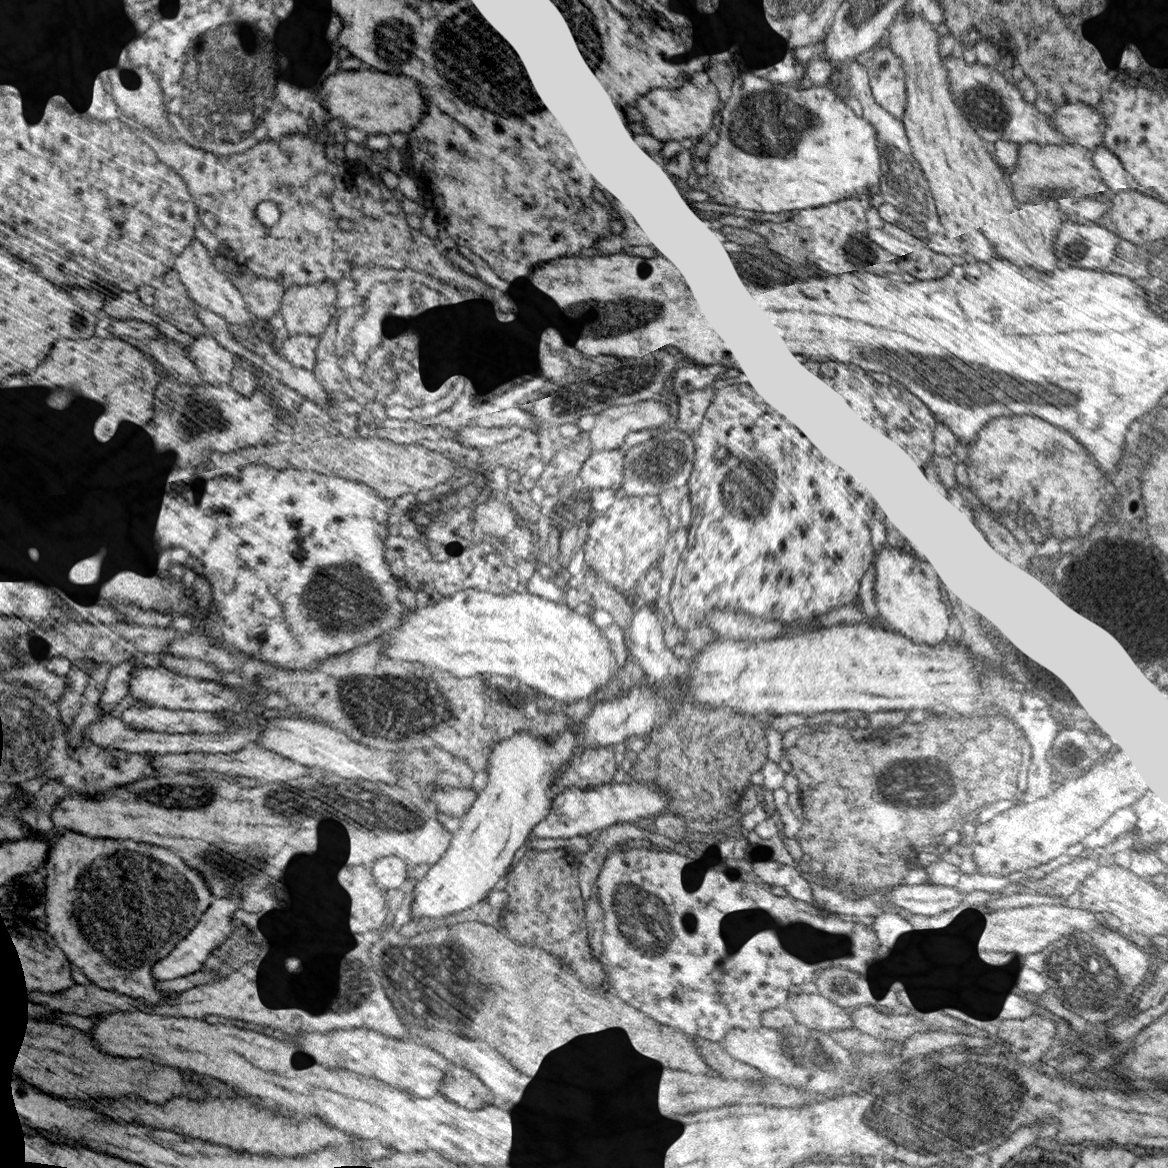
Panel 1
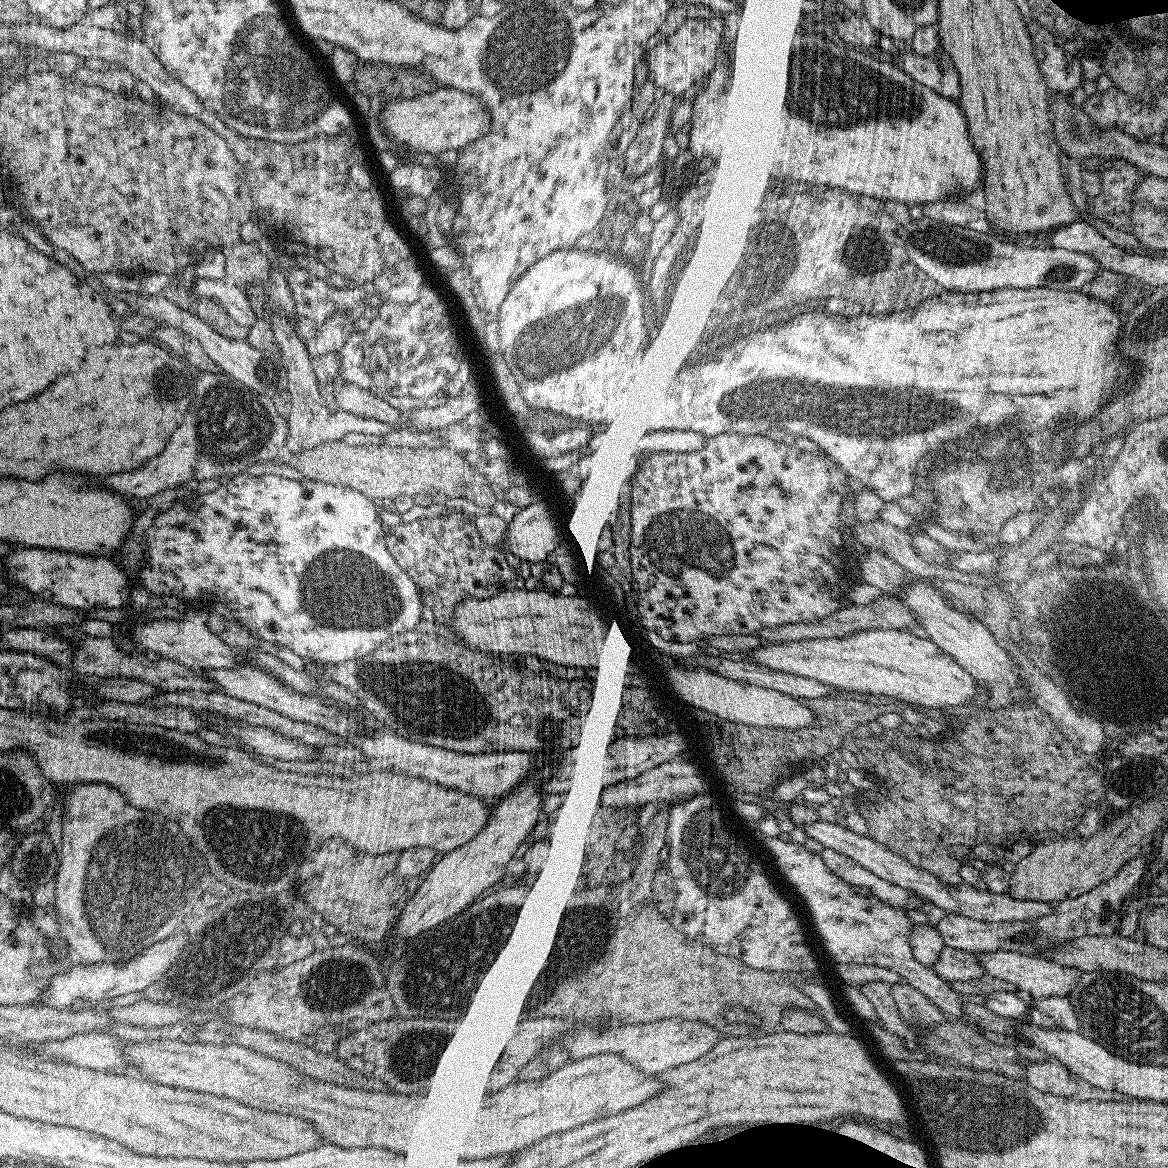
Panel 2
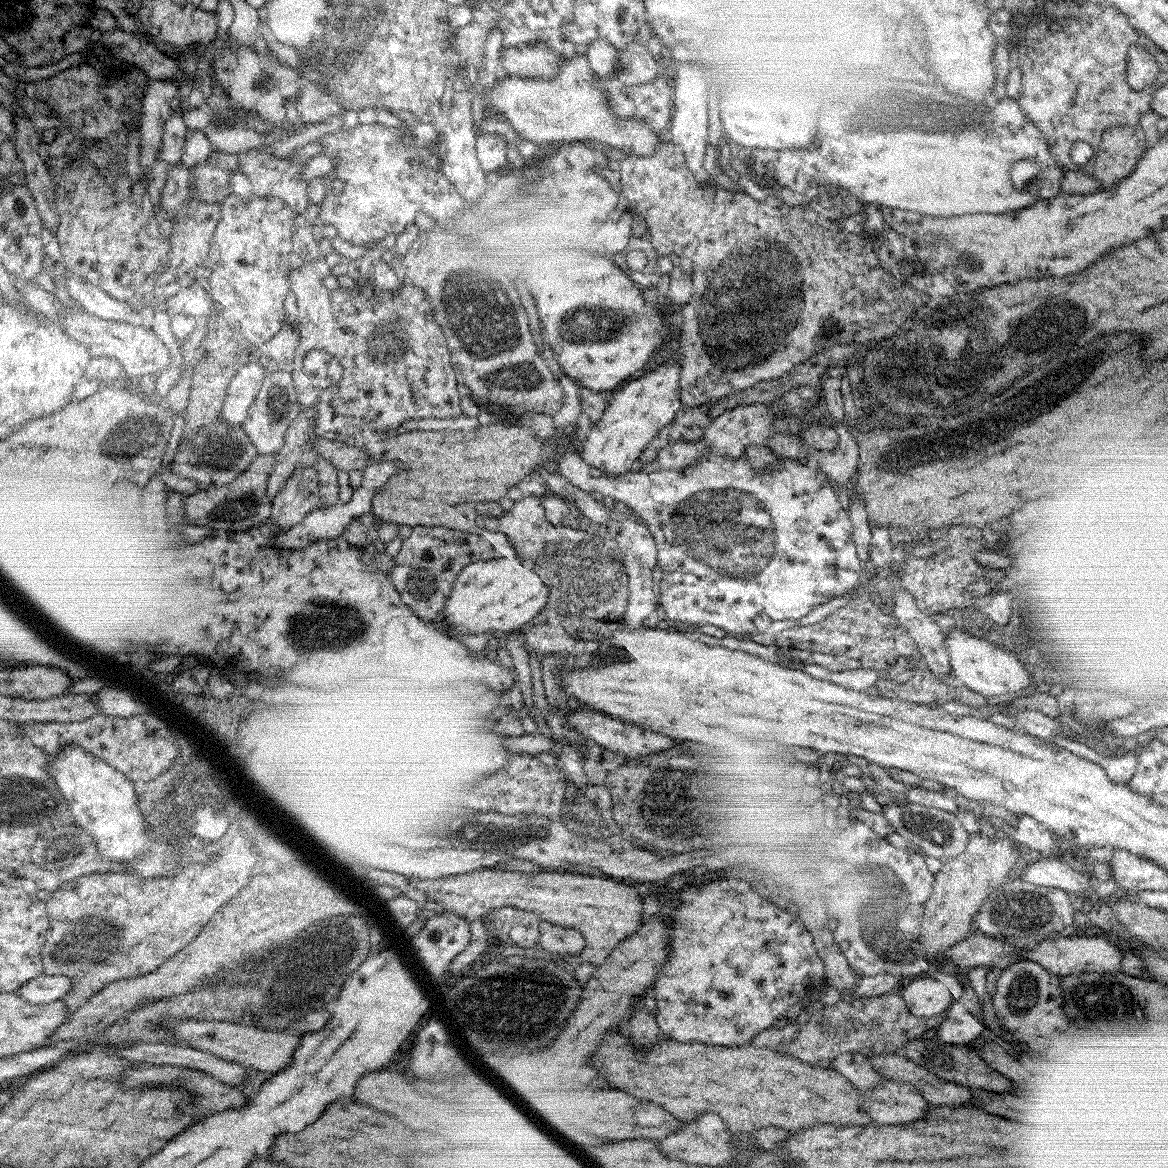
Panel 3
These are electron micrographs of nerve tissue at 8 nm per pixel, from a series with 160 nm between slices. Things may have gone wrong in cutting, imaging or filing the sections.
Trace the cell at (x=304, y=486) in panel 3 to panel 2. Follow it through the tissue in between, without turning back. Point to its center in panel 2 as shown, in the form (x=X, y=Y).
(x=311, y=423)

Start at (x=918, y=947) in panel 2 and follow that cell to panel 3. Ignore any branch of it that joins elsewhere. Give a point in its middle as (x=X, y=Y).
(x=927, y=997)

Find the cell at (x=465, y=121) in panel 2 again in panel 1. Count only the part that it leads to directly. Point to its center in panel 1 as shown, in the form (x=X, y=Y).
(x=379, y=103)

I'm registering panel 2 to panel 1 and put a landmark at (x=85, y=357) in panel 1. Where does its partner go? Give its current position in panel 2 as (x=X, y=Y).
(x=130, y=357)

